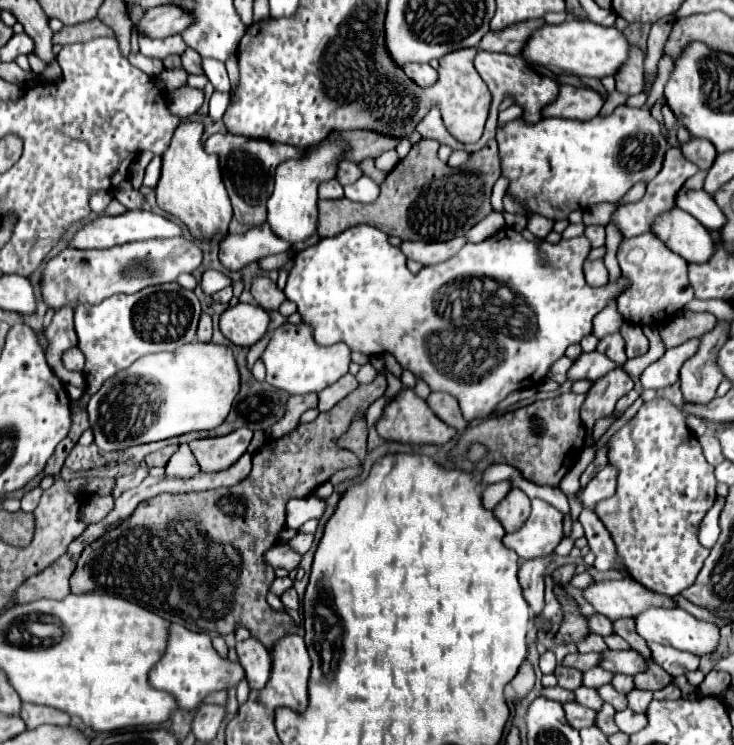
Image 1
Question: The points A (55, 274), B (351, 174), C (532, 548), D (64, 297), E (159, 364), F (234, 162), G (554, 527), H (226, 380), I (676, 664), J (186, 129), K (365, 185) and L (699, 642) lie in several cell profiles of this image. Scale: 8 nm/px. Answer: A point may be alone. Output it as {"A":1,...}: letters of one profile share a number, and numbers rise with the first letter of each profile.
{"A":1,"B":2,"C":3,"D":1,"E":4,"F":5,"G":3,"H":4,"I":6,"J":7,"K":8,"L":9}

